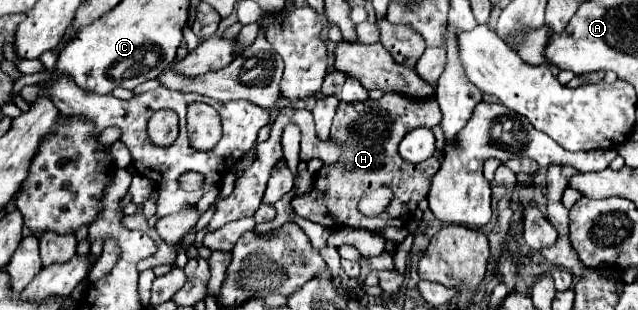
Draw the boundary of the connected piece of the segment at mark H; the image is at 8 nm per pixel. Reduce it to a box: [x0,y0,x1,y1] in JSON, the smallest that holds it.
[291,93,441,233]

